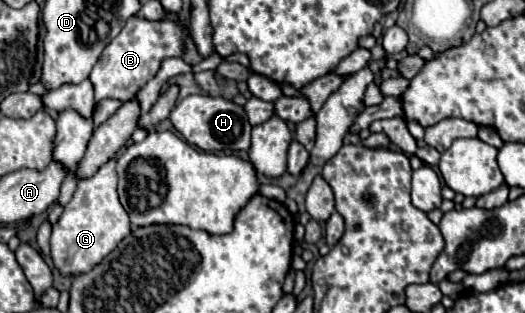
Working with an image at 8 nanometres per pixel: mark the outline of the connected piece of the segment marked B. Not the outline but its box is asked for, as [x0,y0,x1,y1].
[89,16,183,102]

